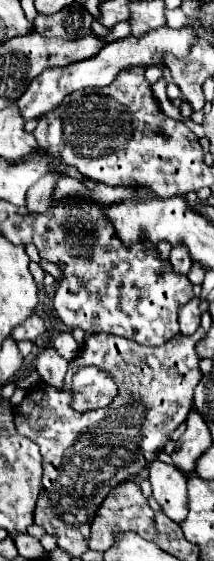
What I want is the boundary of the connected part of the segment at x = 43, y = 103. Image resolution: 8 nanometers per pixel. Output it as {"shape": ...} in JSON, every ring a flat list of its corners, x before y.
{"shape":[[186,25,182,29,172,29,172,27,160,27,154,29,142,37,124,37,118,41,108,43,100,53,96,53,94,57,88,57,86,61,78,61,74,65,64,65,58,69,46,69,44,73,40,73,26,89,26,93,18,99,18,107,24,119,34,119,40,117,44,113,48,113,50,109,58,107,62,103,62,99,66,95,70,95,76,89,84,89,84,87,106,87,114,81,114,77,118,75,118,71,134,67,134,65,142,65,142,67,150,67,152,65,152,57,158,53,162,59,166,55,174,55,178,59,188,57,190,55,190,45,194,45,194,41,198,39,196,29]]}

